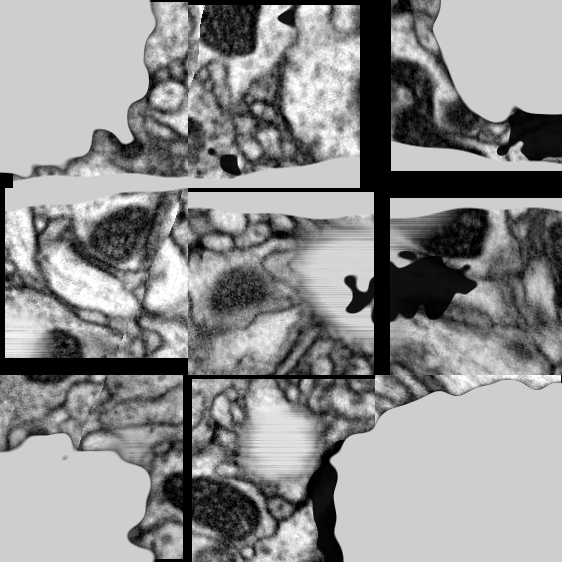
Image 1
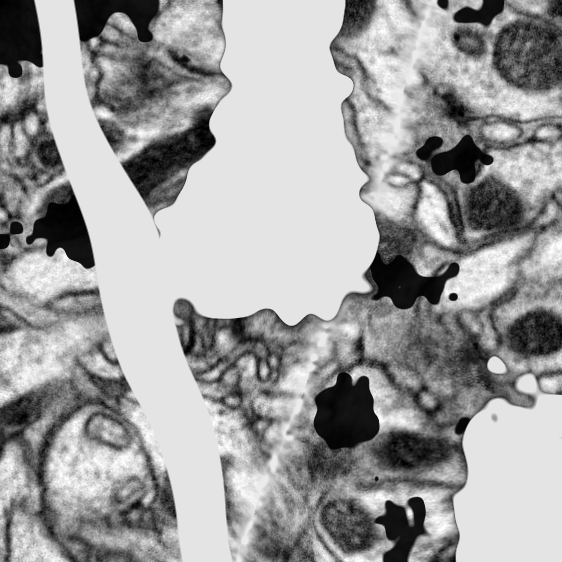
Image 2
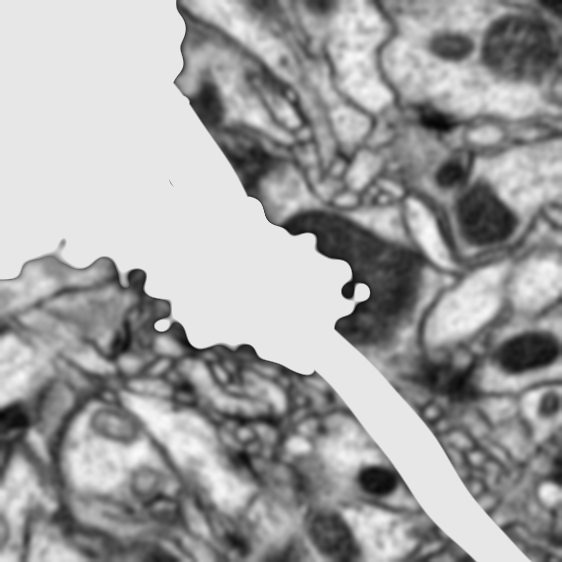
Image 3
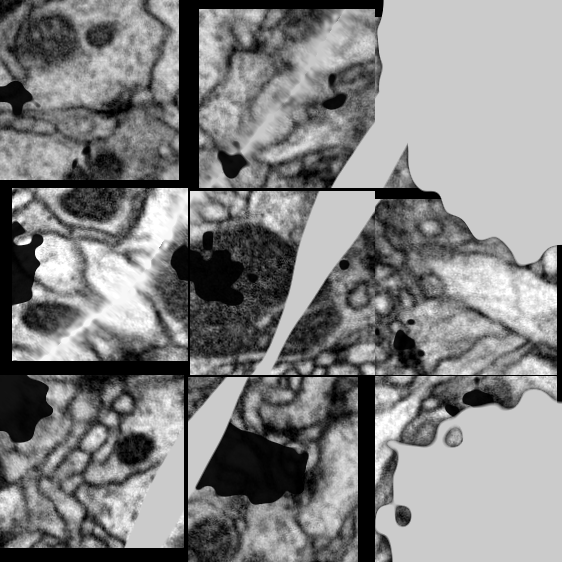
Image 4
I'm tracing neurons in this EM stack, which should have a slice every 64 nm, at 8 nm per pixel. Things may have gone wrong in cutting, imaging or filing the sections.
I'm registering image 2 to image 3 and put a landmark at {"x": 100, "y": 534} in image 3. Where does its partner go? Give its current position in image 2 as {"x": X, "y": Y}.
{"x": 78, "y": 539}

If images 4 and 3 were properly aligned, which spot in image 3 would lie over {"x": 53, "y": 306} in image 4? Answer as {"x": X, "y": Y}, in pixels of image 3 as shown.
{"x": 528, "y": 339}

